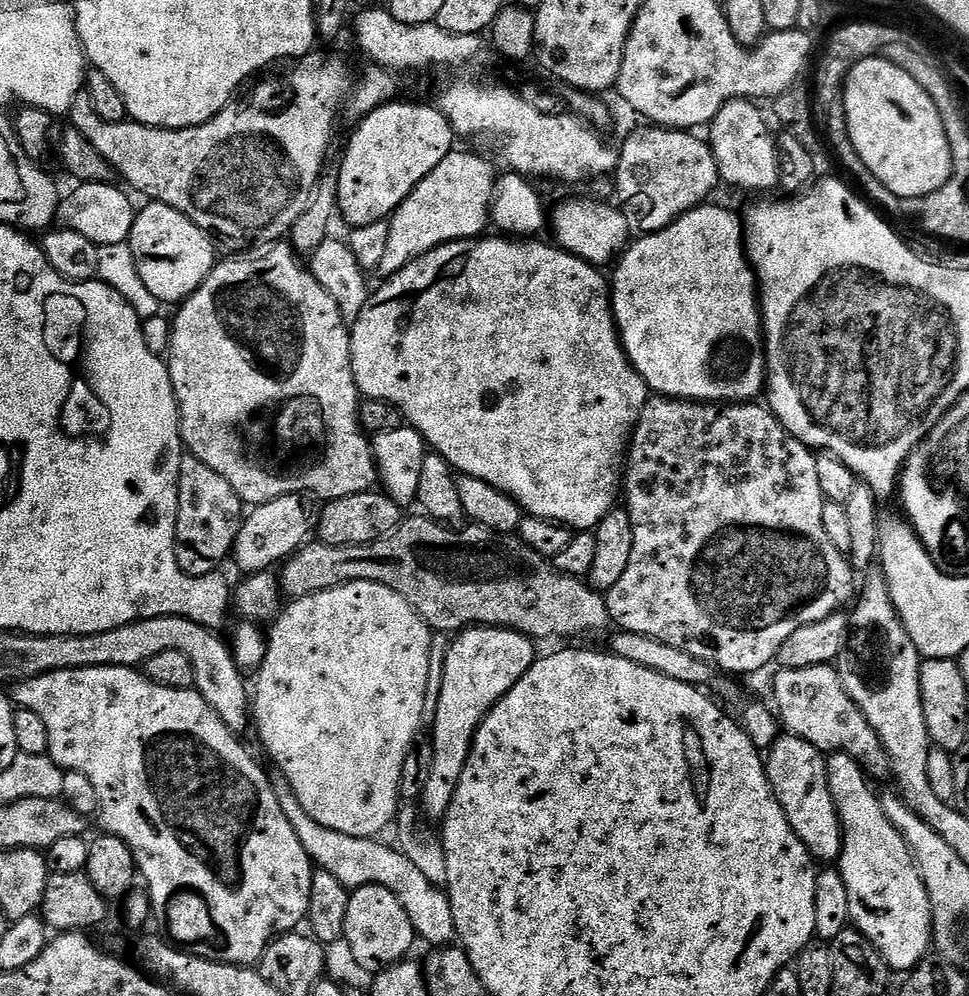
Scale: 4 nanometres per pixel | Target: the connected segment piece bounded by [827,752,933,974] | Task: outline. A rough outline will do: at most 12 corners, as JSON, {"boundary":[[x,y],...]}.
{"boundary":[[827,762],[850,921],[893,973],[933,947],[930,894],[865,769]]}

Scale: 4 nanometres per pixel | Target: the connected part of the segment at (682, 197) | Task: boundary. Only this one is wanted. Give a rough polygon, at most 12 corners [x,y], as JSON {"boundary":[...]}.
{"boundary":[[642,124],[620,145],[614,192],[640,232],[709,199],[707,139]]}

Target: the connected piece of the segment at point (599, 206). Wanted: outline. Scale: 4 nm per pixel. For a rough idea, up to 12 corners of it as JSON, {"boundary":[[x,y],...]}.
{"boundary":[[603,199],[564,200],[550,232],[565,252],[611,265],[630,220]]}

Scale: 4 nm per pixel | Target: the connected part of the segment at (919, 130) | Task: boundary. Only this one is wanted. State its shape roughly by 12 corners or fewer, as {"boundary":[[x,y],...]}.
{"boundary":[[856,60],[843,117],[892,198],[934,194],[952,151],[933,93]]}

